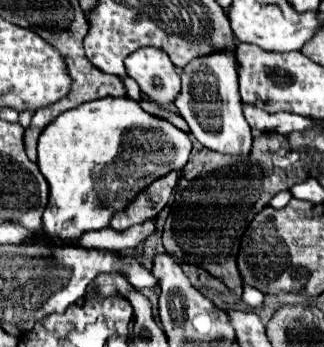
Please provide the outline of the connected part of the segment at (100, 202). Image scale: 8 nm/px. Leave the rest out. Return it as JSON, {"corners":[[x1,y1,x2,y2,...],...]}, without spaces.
{"corners":[[104,97,60,113,38,137,38,167,50,185,50,199,42,215,42,229,36,231,36,239,24,239,24,243,18,245,74,245,80,235,110,227,112,217,124,211,140,191,172,169,182,169,188,163,190,149,192,143,184,131,174,127,170,121,152,117,128,97]]}

